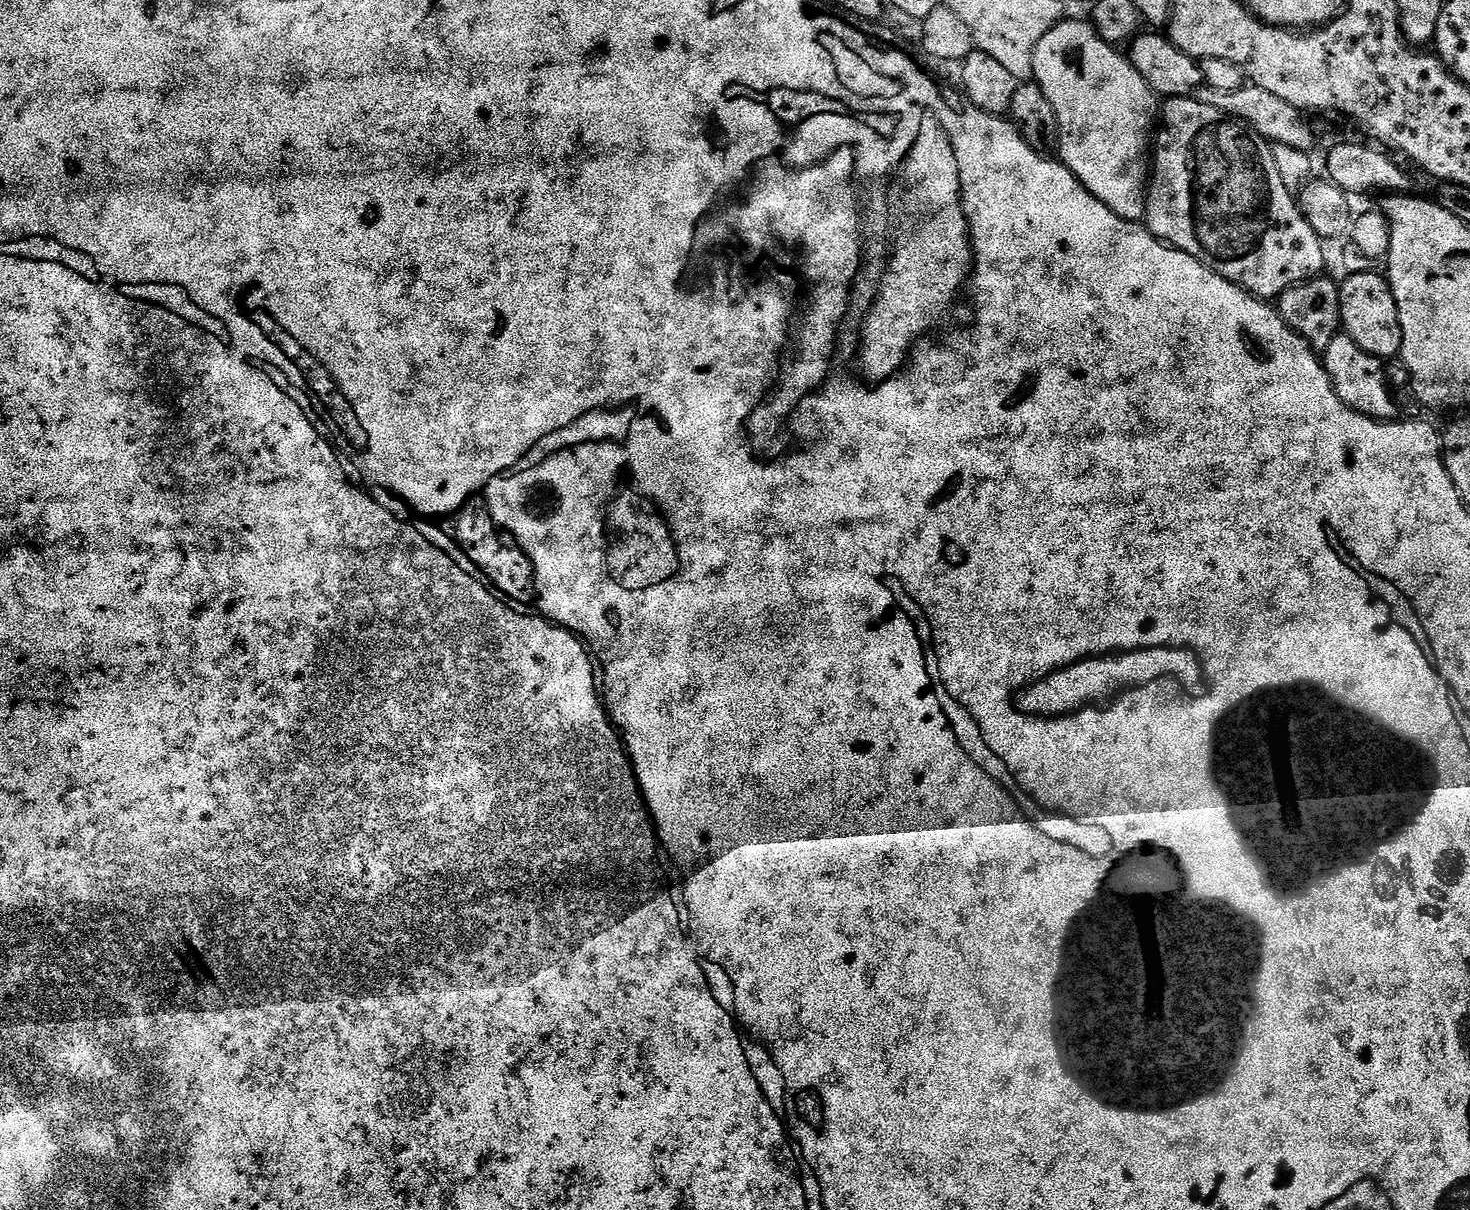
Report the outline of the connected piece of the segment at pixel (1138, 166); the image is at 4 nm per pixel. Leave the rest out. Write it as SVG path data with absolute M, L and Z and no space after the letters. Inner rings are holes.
M1065 18L1044 35L1034 50L1032 63L1034 82L1046 94L1046 102L1054 106L1058 118L1058 159L1065 164L1114 214L1124 220L1144 220L1144 207L1148 205L1146 189L1150 179L1150 141L1158 120L1158 97L1142 78L1125 53L1106 43L1091 23Z

